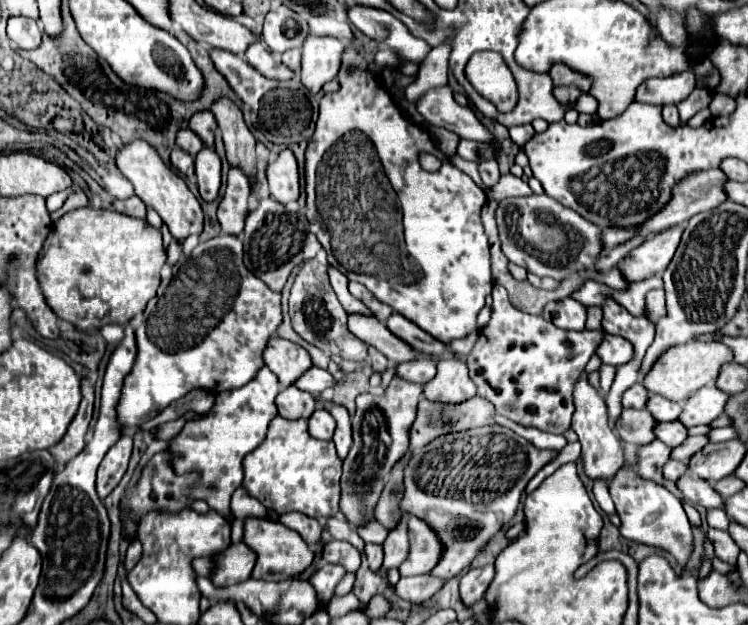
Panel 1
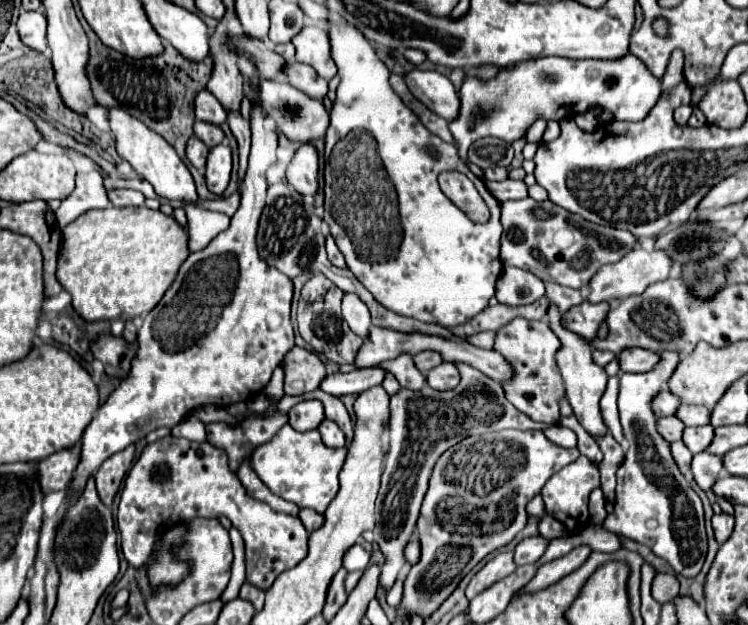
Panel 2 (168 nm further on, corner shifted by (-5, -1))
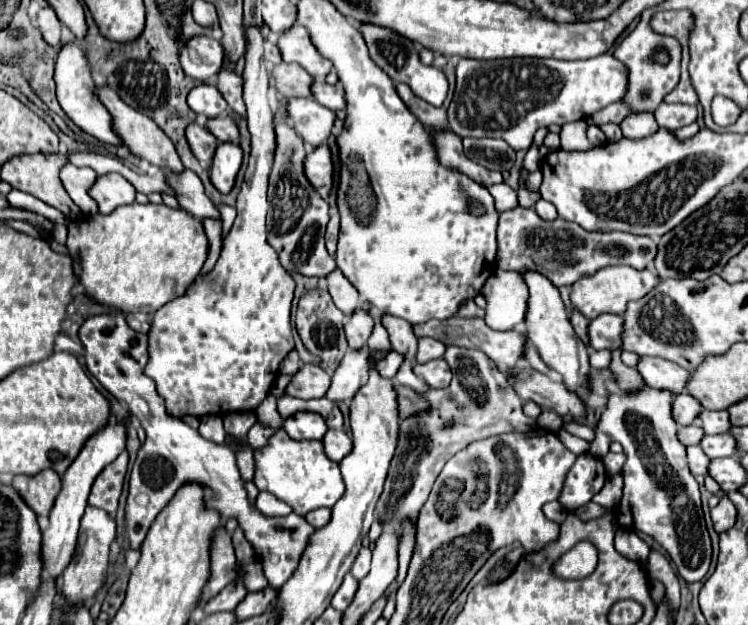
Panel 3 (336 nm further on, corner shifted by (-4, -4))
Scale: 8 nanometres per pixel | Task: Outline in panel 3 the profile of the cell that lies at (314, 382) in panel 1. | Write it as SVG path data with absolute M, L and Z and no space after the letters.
M392 350L386 358L382 358L382 360L378 362L378 372L380 372L384 378L394 378L394 374L396 374L398 368L402 366L402 362L404 362L404 356Z

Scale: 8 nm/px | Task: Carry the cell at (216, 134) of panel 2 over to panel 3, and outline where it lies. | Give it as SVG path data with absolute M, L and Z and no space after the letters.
M224 114L218 118L210 118L206 122L206 128L220 140L220 142L238 142L240 140L240 132L238 132L238 124L232 116Z

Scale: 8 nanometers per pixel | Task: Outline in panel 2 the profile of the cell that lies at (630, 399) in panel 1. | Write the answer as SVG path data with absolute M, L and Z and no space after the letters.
M661 389L655 399L651 401L651 409L657 417L663 417L663 415L675 415L675 407L679 407L679 399L675 395L669 393L669 389Z

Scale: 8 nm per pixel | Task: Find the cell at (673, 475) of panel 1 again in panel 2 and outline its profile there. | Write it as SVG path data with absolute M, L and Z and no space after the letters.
M697 453L693 455L693 461L691 461L691 473L693 473L693 479L695 483L703 489L703 491L709 491L711 489L711 483L715 483L717 475L721 473L721 463L719 463L719 457L715 455L707 455L707 453Z

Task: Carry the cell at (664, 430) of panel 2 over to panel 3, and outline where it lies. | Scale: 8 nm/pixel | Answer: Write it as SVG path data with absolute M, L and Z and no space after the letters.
M700 424L680 426L680 430L678 430L678 440L680 440L684 446L698 444L702 438L704 438L704 430L702 430L702 426L700 426Z

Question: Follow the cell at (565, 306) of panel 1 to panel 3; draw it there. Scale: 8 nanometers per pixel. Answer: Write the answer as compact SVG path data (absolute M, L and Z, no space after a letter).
M602 314L590 322L590 346L594 350L622 348L624 318L614 314Z

